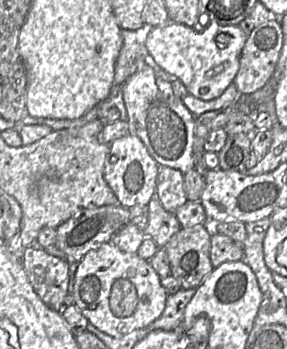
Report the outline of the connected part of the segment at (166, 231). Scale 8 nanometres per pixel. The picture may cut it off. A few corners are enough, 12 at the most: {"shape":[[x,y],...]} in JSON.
{"shape":[[156,194],[147,206],[144,236],[164,247],[180,230],[174,213]]}

